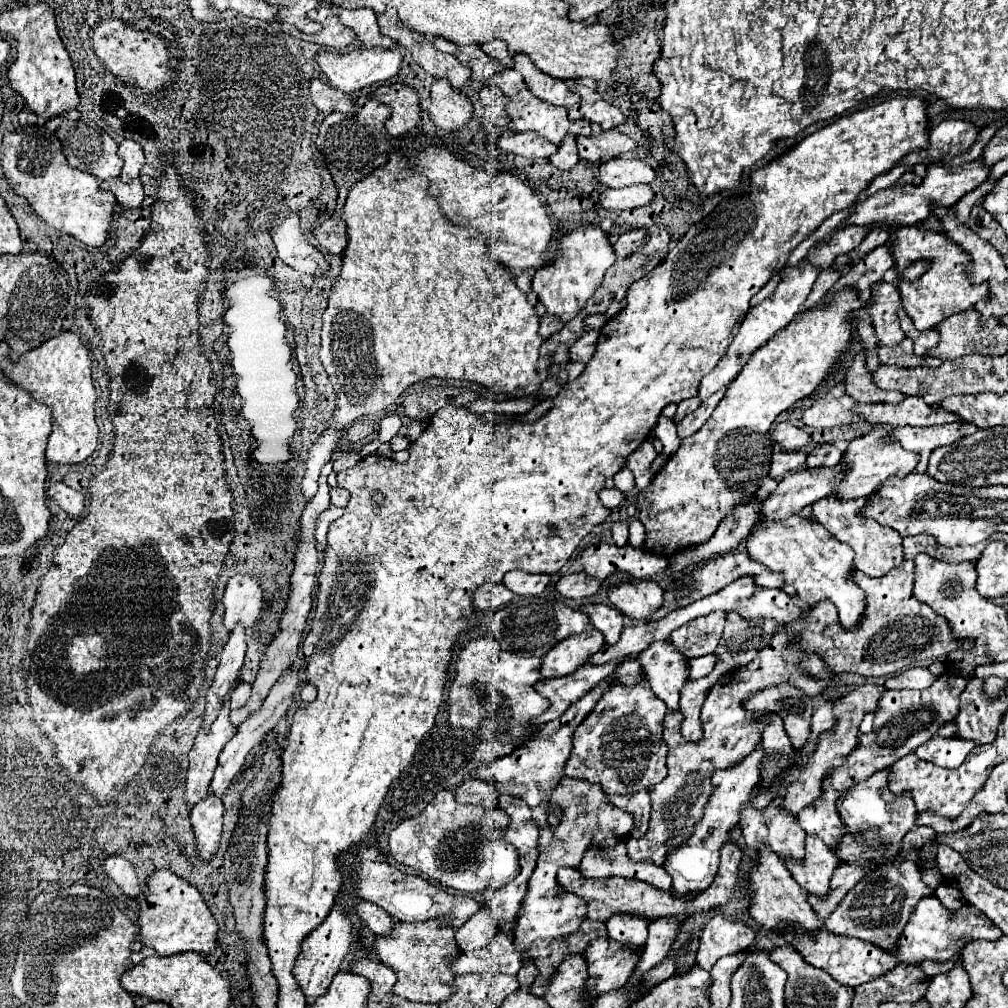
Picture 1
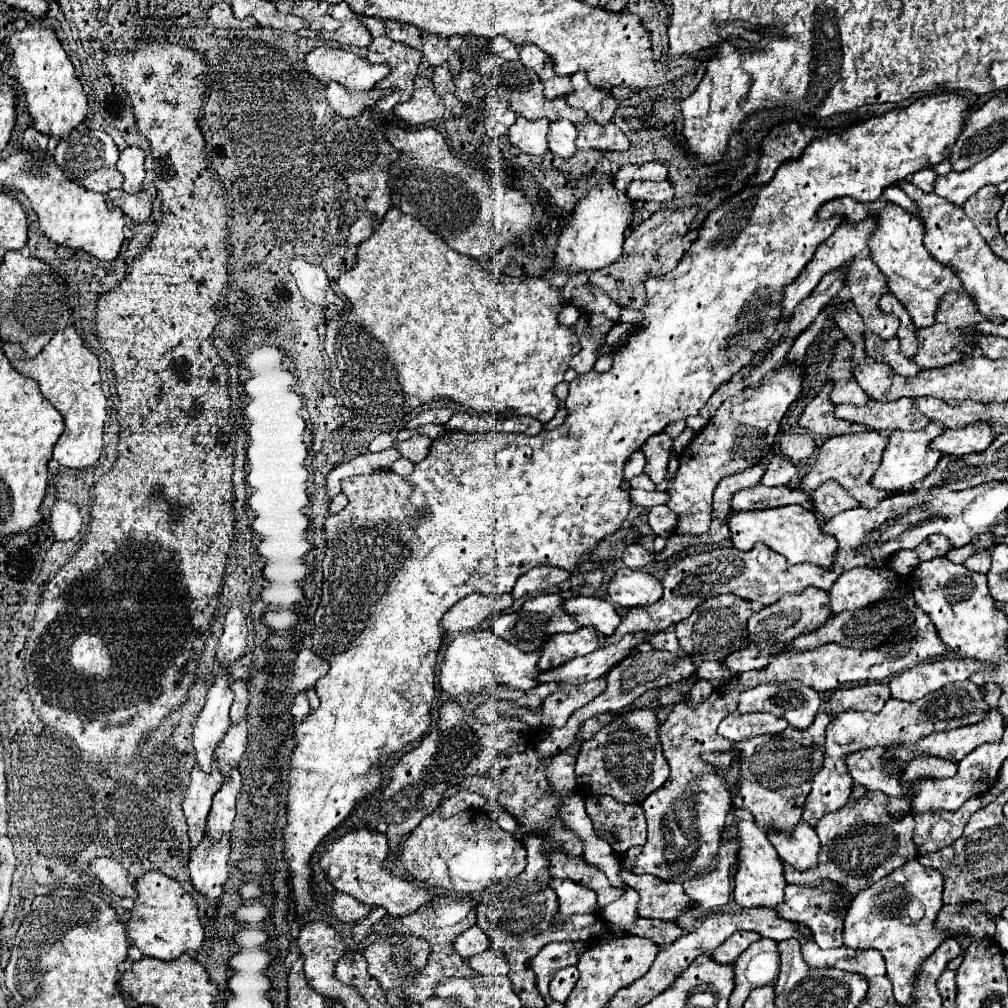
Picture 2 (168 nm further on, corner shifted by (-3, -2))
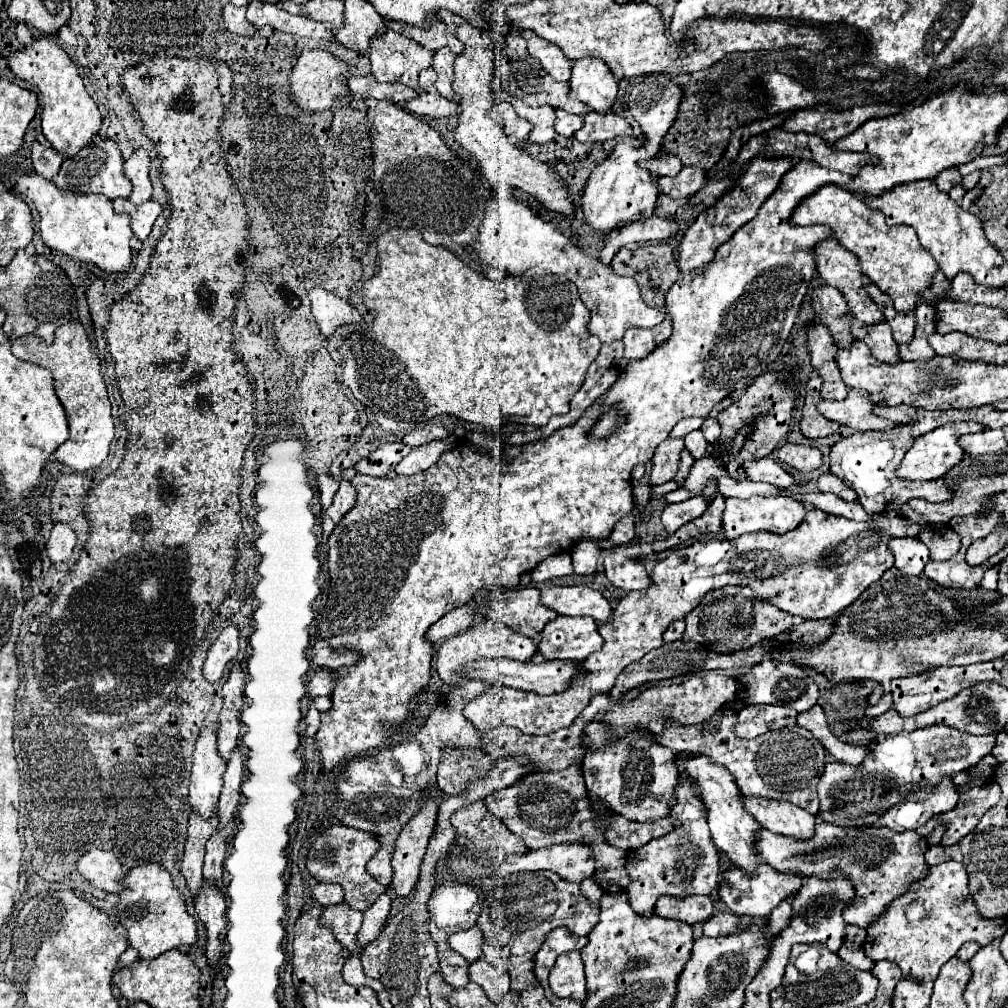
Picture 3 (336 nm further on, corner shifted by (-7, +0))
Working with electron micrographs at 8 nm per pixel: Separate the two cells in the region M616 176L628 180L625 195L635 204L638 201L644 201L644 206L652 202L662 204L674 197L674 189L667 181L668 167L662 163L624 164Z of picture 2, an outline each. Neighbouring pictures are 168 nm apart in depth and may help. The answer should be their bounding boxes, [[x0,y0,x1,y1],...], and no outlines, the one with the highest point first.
[[616,162,668,181],[625,180,674,206]]

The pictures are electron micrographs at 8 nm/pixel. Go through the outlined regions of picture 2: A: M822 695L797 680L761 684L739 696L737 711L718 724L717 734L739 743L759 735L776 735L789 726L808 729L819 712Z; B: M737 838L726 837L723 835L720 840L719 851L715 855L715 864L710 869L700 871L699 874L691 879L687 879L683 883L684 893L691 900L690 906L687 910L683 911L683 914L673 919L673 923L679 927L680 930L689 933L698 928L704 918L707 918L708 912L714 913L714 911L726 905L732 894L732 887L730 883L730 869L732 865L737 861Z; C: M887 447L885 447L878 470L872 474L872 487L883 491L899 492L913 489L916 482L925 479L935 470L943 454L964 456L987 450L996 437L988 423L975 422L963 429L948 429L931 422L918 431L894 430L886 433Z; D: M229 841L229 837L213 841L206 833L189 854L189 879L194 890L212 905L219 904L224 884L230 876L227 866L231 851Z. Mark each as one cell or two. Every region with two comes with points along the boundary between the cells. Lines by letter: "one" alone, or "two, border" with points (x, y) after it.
A: two, border (737, 711), (770, 712), (783, 718), (789, 725)
B: one
C: two, border (945, 428), (928, 444), (935, 450), (943, 453)
D: one

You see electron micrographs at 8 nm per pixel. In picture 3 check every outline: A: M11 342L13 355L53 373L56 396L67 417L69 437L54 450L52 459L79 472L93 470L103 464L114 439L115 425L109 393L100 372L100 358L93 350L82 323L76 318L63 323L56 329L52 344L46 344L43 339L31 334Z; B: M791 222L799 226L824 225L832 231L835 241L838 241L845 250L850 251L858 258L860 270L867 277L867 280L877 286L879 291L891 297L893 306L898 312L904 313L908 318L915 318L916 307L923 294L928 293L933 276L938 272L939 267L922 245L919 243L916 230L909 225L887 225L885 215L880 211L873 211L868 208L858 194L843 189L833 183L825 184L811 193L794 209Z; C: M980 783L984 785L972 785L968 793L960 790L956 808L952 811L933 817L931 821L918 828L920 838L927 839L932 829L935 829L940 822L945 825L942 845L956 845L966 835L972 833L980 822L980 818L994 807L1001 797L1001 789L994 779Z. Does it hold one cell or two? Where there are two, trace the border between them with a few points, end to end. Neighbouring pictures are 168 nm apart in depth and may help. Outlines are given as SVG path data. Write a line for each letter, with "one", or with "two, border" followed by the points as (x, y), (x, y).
A: one
B: one
C: one

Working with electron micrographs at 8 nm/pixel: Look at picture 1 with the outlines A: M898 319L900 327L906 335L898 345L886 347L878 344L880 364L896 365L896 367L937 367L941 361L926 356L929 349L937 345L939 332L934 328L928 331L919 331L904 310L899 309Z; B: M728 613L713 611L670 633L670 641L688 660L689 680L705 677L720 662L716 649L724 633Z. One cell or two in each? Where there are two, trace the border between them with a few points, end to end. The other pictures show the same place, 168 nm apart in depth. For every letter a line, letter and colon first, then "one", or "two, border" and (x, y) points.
A: two, border (906, 338), (912, 343), (912, 350), (915, 353), (925, 356)
B: two, border (715, 654), (705, 654), (687, 659)

